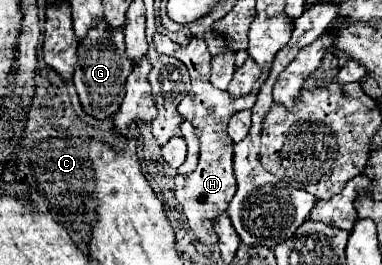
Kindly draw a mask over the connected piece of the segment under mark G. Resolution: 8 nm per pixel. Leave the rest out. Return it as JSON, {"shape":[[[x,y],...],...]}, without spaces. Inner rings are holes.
{"shape":[[[99,23],[89,35],[79,43],[79,67],[73,73],[73,83],[81,101],[81,107],[87,115],[95,119],[109,119],[117,113],[125,93],[125,81],[131,73],[131,63],[125,55],[123,31],[107,29],[107,23]]]}

